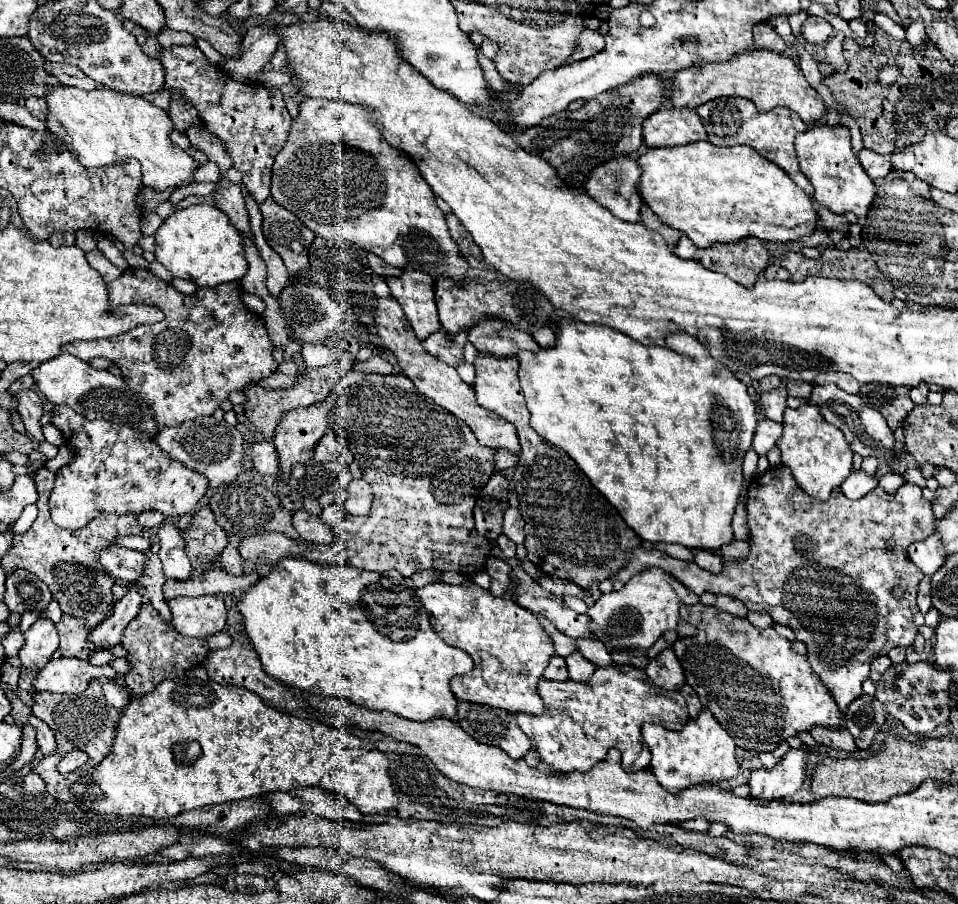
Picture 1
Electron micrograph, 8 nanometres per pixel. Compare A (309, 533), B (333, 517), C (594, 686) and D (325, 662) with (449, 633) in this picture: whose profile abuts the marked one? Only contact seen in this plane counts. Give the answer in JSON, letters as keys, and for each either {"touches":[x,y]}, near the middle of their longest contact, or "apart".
{"A":"apart","B":"apart","C":{"touches":[541,699]},"D":{"touches":[446,643]}}

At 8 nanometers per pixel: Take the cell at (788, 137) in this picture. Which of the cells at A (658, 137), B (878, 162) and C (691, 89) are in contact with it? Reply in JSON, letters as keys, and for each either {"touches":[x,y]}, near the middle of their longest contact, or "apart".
{"A":{"touches":[702,122]},"B":"apart","C":{"touches":[756,107]}}

